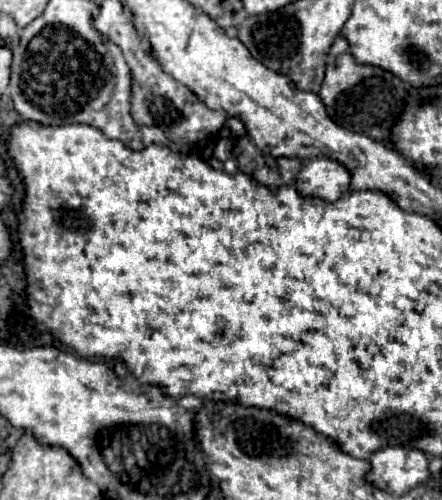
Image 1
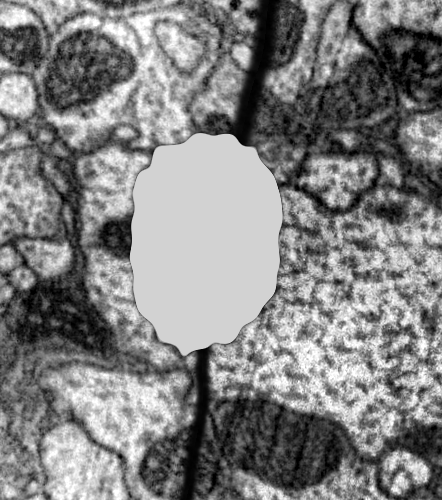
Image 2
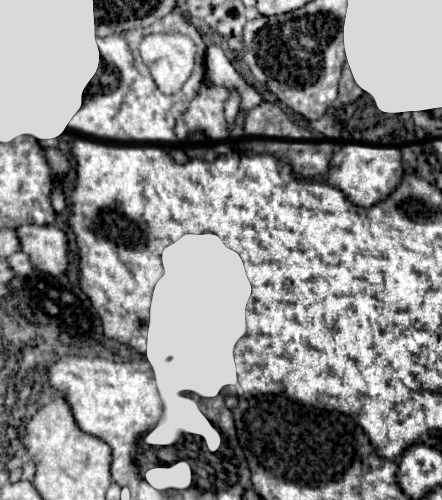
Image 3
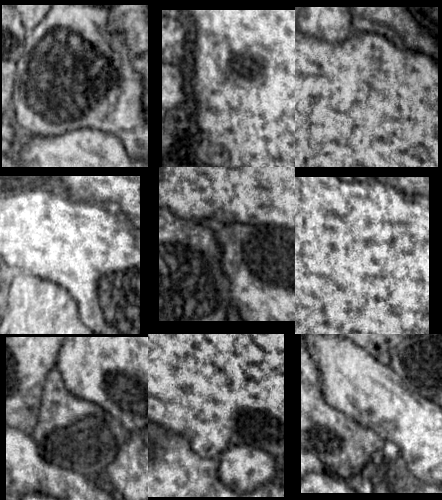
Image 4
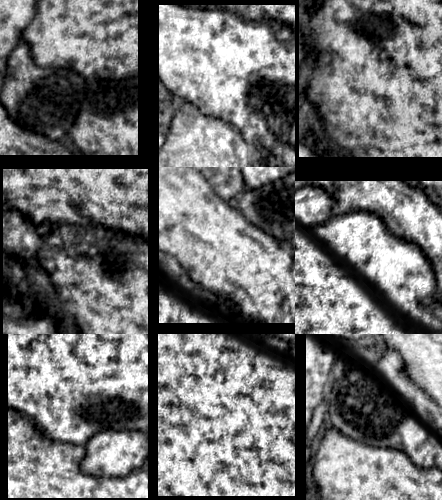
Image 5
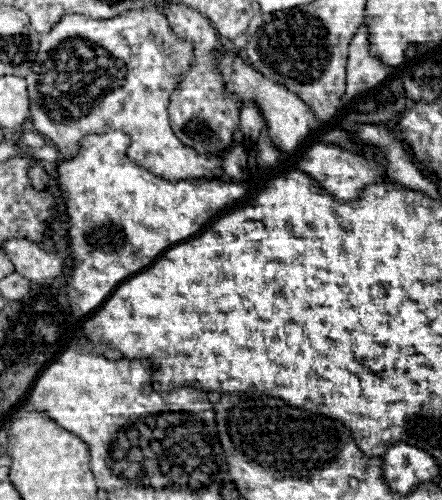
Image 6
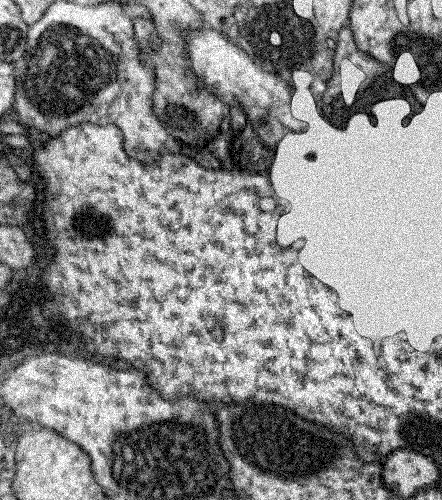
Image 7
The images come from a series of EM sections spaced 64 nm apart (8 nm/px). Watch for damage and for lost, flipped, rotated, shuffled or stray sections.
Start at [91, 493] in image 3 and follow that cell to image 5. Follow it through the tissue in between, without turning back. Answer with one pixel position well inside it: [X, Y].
[205, 160]

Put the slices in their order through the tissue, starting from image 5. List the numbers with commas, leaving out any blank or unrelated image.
5, 1, 4, 7, 6, 2, 3

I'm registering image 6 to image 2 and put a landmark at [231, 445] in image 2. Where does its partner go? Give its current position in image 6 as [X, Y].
[236, 438]

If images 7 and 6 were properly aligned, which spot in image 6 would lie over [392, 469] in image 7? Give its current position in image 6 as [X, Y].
[387, 463]

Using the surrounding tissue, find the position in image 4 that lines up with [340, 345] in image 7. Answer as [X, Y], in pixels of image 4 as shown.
[182, 342]

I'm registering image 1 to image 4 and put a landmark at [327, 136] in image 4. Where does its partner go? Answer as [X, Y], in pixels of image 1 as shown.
[331, 296]

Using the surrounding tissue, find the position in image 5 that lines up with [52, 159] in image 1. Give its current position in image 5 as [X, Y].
[364, 484]

